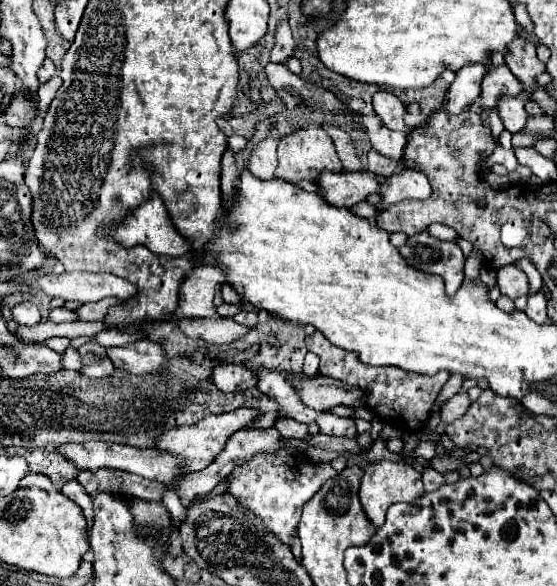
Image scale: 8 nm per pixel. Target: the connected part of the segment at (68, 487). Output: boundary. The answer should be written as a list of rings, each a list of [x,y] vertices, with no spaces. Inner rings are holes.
[[[71,479],[71,481],[65,481],[63,485],[61,485],[61,491],[71,499],[71,501],[75,501],[81,509],[83,509],[83,513],[85,513],[85,519],[87,519],[87,525],[91,527],[91,519],[93,519],[93,503],[91,503],[91,497],[85,493],[85,489],[75,481],[75,479]]]

